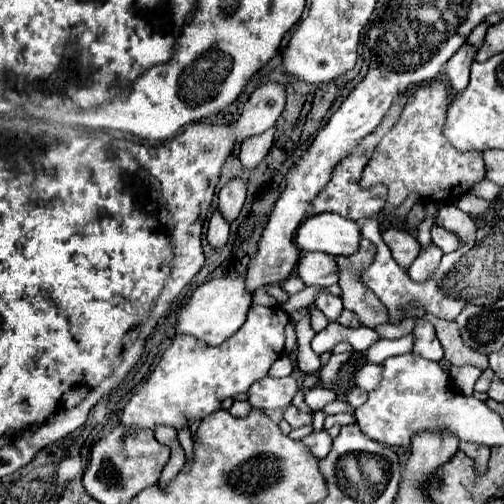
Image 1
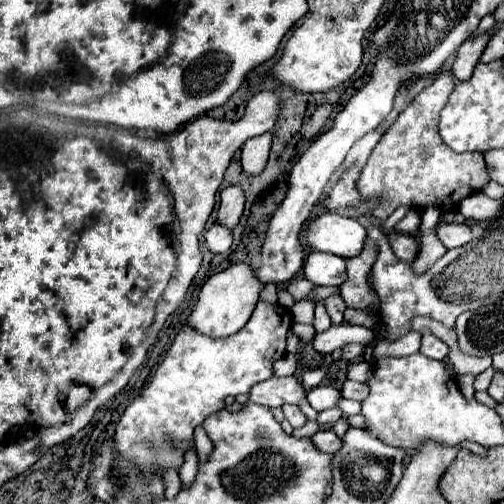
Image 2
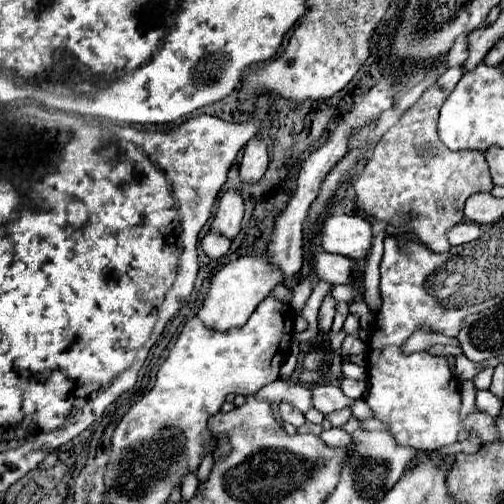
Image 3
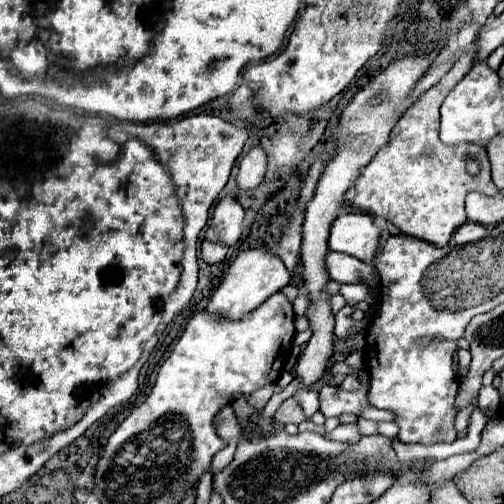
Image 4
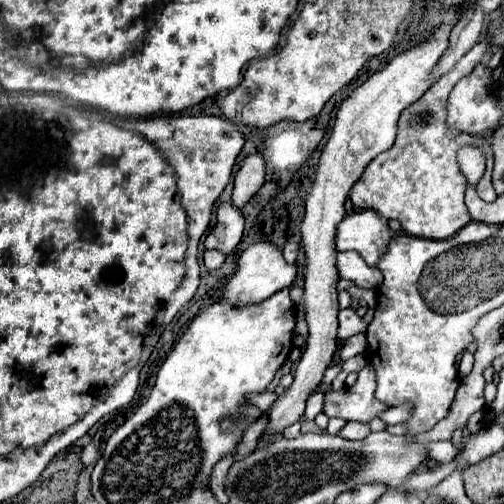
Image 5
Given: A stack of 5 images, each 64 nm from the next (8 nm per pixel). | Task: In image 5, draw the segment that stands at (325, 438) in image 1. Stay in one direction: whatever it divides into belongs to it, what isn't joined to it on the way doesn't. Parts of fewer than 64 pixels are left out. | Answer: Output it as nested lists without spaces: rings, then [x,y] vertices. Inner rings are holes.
[[[346,422],[346,426],[338,432],[340,438],[346,438],[346,440],[362,440],[364,436],[368,436],[368,424],[362,424],[362,422]]]

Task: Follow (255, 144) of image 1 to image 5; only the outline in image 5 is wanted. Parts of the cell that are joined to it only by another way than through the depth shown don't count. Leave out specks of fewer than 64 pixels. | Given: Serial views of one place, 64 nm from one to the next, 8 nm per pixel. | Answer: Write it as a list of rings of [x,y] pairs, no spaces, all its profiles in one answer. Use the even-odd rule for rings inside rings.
[[[260,152],[244,158],[244,162],[234,178],[232,204],[242,208],[250,200],[250,196],[260,190],[260,186],[264,184],[264,170],[266,170],[266,164],[264,164],[264,158]]]

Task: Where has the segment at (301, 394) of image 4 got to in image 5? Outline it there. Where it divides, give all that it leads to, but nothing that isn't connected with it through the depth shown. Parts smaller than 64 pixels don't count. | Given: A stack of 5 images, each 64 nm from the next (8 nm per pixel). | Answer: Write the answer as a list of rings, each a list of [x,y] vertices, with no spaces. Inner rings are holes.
[[[312,392],[306,400],[306,420],[314,420],[314,416],[318,412],[322,412],[322,404],[324,404],[324,394],[322,392]]]

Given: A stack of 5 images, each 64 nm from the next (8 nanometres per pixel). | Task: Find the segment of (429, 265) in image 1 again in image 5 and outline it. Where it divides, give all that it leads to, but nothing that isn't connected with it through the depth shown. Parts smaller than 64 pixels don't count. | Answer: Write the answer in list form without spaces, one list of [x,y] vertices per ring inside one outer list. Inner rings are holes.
[[[478,42],[458,64],[446,72],[418,102],[408,106],[398,120],[396,142],[390,150],[378,154],[364,170],[360,180],[350,190],[350,200],[356,208],[374,210],[386,220],[398,220],[402,230],[410,236],[444,240],[454,236],[464,224],[470,222],[468,210],[464,206],[464,192],[468,188],[466,176],[458,168],[458,150],[462,146],[474,146],[484,150],[486,172],[476,184],[482,200],[494,200],[496,192],[490,180],[492,174],[492,148],[490,140],[480,140],[474,136],[448,136],[444,126],[444,100],[456,86],[456,82],[468,76],[484,56],[488,56],[488,44]]]

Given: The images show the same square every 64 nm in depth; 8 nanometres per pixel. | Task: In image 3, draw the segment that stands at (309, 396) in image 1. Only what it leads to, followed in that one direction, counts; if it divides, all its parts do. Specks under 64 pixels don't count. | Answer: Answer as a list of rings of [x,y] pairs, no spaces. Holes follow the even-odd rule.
[[[318,384],[312,388],[312,404],[318,412],[330,414],[334,410],[342,410],[348,404],[352,404],[350,398],[344,396],[344,392],[338,386],[332,384]]]

